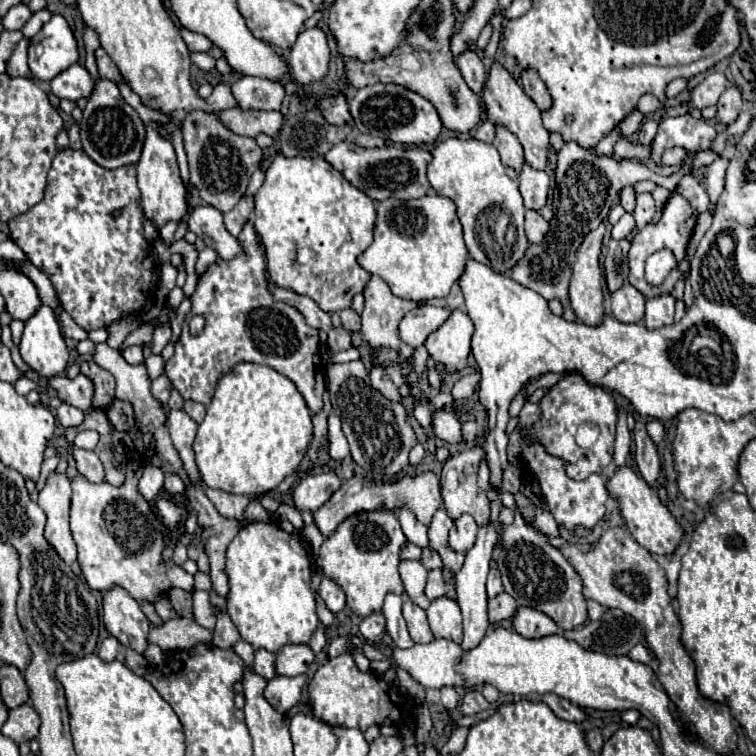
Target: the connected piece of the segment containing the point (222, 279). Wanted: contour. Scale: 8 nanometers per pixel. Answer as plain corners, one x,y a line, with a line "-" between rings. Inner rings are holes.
246,222
238,240
244,246
244,254
234,260
216,260
200,276
196,292
190,298
192,310
182,324
174,356
166,362
166,374
184,400
210,404
218,380
238,362
264,364
290,378
304,396
310,412
318,414
322,412
322,394
326,390
324,362
318,354
318,330
308,326
296,308
274,302
266,282
264,250
252,222
-
196,314
206,318
206,326
198,336
188,330
188,322

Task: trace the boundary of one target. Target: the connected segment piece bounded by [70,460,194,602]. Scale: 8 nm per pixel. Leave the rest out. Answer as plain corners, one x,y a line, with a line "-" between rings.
130,460
126,470
126,482
120,488
108,482
92,484
82,474
76,474
70,480
70,530
78,546
78,562
92,590
104,592
112,586
122,586
130,592
134,600
154,602
158,594
164,594
172,586
190,592
194,588
194,576
172,562
158,562
166,546
166,538
162,532
164,526
154,514
150,502
146,502
136,490
142,470
142,462

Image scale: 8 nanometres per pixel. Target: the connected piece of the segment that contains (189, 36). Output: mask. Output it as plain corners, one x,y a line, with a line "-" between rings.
180,28
180,36
184,38
184,42
186,42
190,52
208,52
212,48
212,42
202,34
196,34
196,32
190,32
186,28

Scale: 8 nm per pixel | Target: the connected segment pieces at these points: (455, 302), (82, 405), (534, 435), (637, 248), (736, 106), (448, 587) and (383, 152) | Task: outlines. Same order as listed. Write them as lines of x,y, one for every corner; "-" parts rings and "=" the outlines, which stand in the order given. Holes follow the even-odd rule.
458,284
452,286
450,294
444,296
444,298
432,298
432,300
422,300
420,306
440,306
440,308
446,308
446,310
456,310
456,308
462,308
464,306
464,296
462,296
462,290
=
78,374
76,378
52,376
52,378
46,378
46,384
56,390
58,398
62,402
66,402
74,408
80,408
84,412
92,410
94,386
92,386
92,380
88,380
86,376
82,376
82,374
=
570,374
554,384
544,398
538,402
542,410
540,422
534,422
528,428
528,438
532,442
540,442
544,450
556,458
566,462
566,474
572,480
584,480
590,474
604,474
604,470
612,464
614,454
614,438
616,438
616,402
610,392
600,386
592,386
580,378
580,374
-
582,422
594,422
600,428
600,438
592,448
580,448
574,440
574,434
=
672,192
672,196
668,198
668,202
666,202
664,208
662,208
660,220
658,220
656,224
654,224
654,222
652,222
652,224
646,224
646,226
638,232
638,236
632,240
632,246
630,246
630,252
628,252
628,260
630,260
630,276
628,276
628,280
630,280
630,284
632,284
634,288
638,288
638,290
644,294
644,298
654,298
656,294
666,294
666,292
670,292
670,290
674,288
674,284
682,278
680,262
682,262
682,258
686,256
686,246
688,246
688,240
690,240
690,236
692,236
692,232
694,232
694,226
696,226
696,214
694,214
692,206
688,206
688,200
680,198
680,194
-
662,248
668,248
668,250
674,252
674,256
676,256
676,260
678,260
678,266
670,272
670,276
664,280
662,286
652,288
652,286
644,280
644,264
646,264
646,258
648,258
650,254
658,252
658,250
662,250
=
726,88
724,94
722,94
720,100
718,100
716,120
722,122
722,124
726,124
726,126
732,124
732,122
738,118
742,106
744,106
744,100
742,100
742,96
740,96
740,90
738,90
738,88
=
430,570
428,574
428,584
426,584
426,596
430,600
434,598
440,598
442,596
450,596
450,598
456,598
456,592
454,592
454,586
450,582
444,582
442,578
442,570
-
444,592
450,592
450,594
444,594
=
350,138
344,142
338,142
324,154
326,162
332,164
334,170
338,170
352,186
356,186
360,192
370,196
372,200
386,200
386,198
398,198
398,200
410,200
410,198
422,198
426,196
430,182
426,178
426,166
430,160
430,152
418,146
408,148
362,148
354,144

